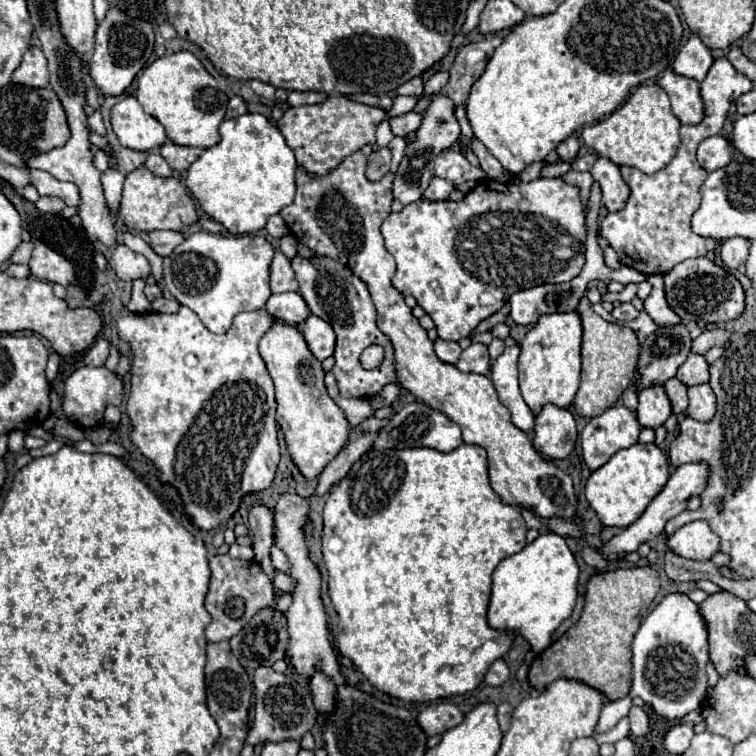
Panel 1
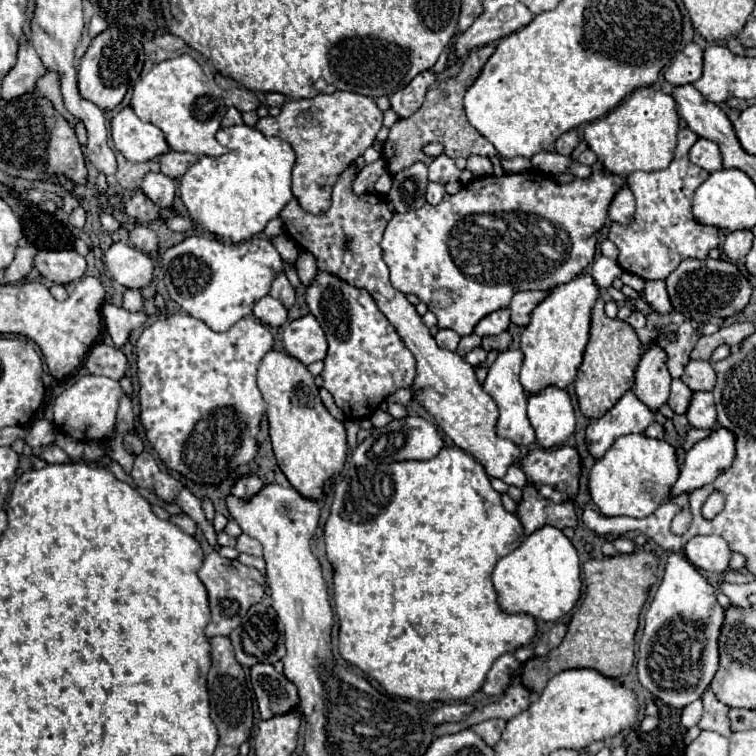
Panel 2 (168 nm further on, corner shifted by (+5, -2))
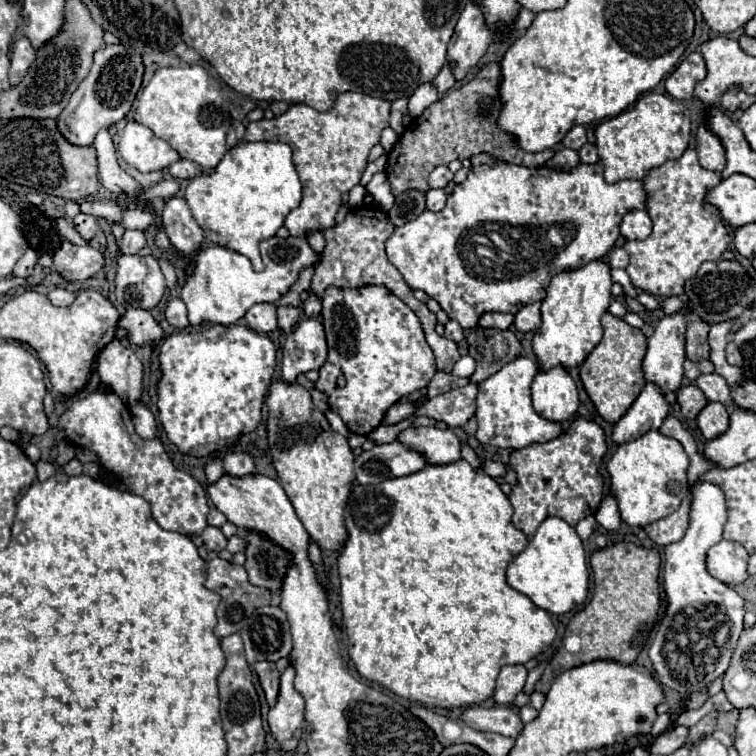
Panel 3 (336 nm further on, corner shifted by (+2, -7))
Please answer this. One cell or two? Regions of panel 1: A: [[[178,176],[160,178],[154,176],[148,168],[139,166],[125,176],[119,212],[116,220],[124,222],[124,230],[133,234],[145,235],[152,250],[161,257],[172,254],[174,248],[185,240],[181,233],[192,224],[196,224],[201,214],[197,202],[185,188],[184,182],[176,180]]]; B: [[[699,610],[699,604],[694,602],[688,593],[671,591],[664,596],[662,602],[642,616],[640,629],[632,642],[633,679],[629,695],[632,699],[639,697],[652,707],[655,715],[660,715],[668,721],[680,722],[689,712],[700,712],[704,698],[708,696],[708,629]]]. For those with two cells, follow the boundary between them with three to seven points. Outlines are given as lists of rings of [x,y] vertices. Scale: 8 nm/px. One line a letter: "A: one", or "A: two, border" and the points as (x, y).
A: two, border (181, 231), (155, 229), (144, 234)
B: one

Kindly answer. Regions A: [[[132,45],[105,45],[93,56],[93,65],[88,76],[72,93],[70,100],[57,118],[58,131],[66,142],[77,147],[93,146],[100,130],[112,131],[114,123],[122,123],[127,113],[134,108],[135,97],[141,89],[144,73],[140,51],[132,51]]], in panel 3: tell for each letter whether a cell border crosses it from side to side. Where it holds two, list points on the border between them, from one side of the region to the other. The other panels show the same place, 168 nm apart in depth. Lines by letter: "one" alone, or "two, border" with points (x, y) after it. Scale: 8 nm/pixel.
A: one

